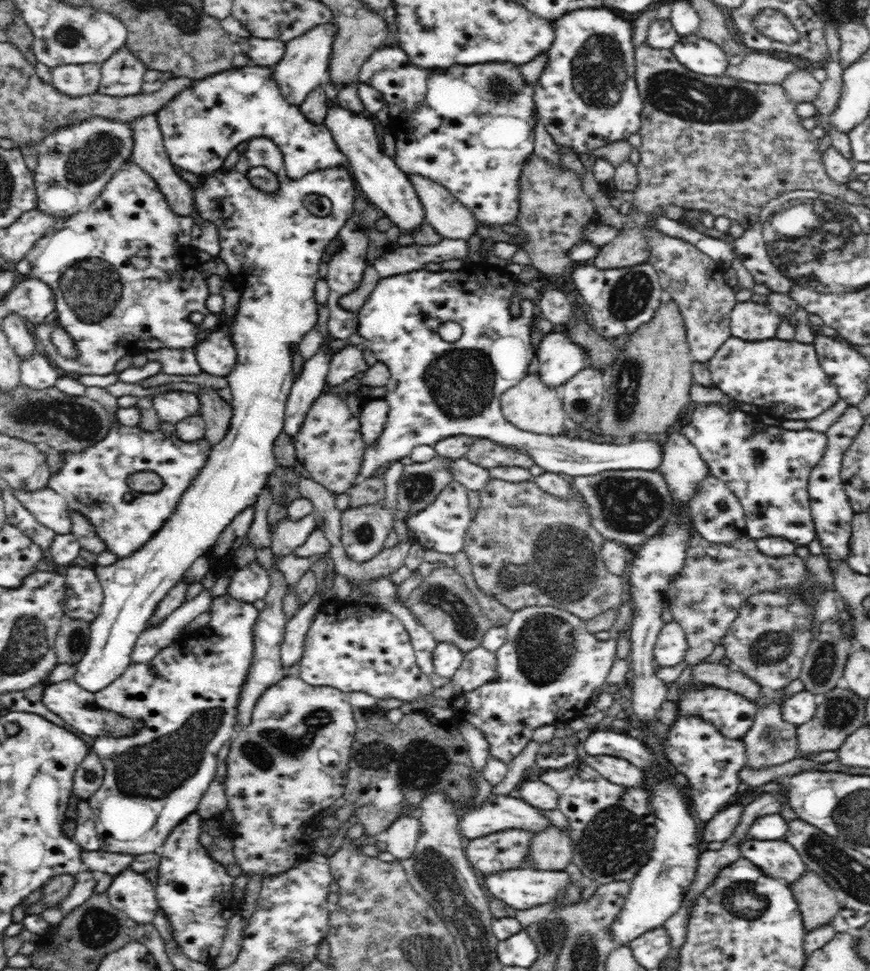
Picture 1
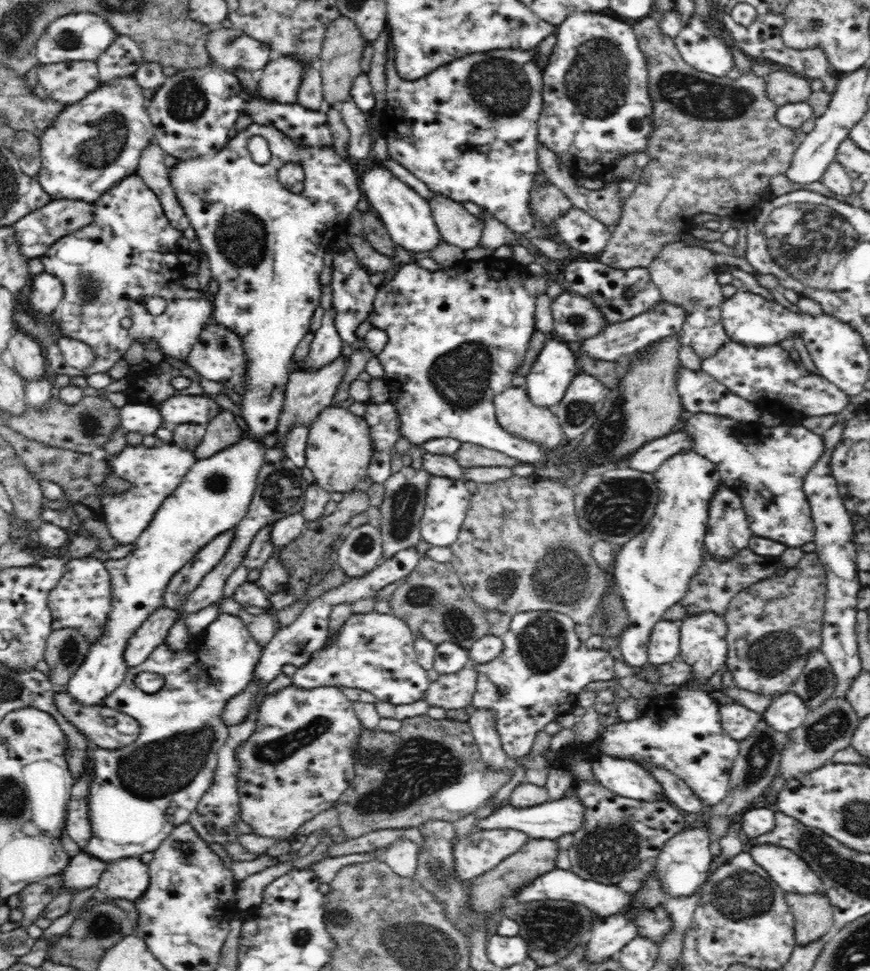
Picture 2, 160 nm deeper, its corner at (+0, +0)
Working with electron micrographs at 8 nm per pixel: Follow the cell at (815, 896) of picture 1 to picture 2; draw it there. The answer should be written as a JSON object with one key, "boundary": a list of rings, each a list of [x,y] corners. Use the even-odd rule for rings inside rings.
{"boundary":[[[785,894],[794,917],[795,941],[798,945],[810,944],[831,931],[834,922],[832,905],[826,894]]]}

